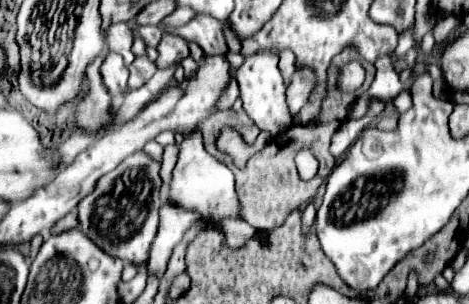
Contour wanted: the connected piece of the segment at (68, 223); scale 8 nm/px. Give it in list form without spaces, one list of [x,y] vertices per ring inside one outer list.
[[[73,211],[71,215],[63,217],[63,219],[53,227],[53,231],[51,231],[51,233],[63,233],[63,231],[73,229],[73,227],[79,227],[79,219],[77,219],[77,213],[75,213],[75,211]]]

